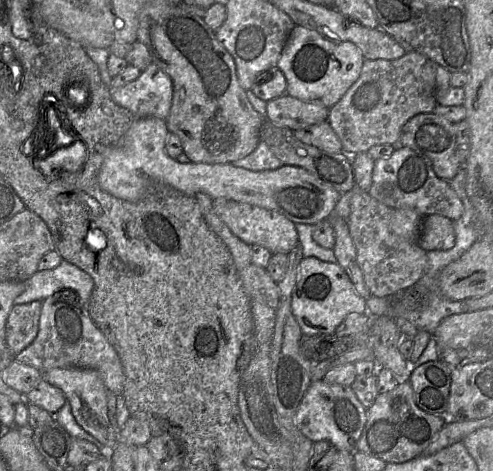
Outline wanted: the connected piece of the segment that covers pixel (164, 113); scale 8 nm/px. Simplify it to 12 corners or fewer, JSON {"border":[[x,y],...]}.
{"border":[[154,62],[111,87],[112,100],[136,117],[166,120],[173,83]]}

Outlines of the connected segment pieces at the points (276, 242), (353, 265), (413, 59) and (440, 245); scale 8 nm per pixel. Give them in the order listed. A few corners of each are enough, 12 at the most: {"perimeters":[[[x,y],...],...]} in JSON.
{"perimeters":[[[225,199],[213,208],[249,246],[289,254],[295,224],[275,211]],[[330,220],[335,233],[333,252],[356,292],[371,294],[357,263],[348,220]],[[364,59],[328,109],[348,156],[433,112],[438,64]],[[423,217],[418,245],[447,251],[455,244],[452,220]]]}

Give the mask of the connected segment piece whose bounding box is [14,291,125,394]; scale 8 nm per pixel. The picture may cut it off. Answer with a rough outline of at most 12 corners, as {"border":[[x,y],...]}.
{"border":[[42,301],[39,330],[14,359],[41,373],[96,370],[122,394],[121,360],[77,302]]}

